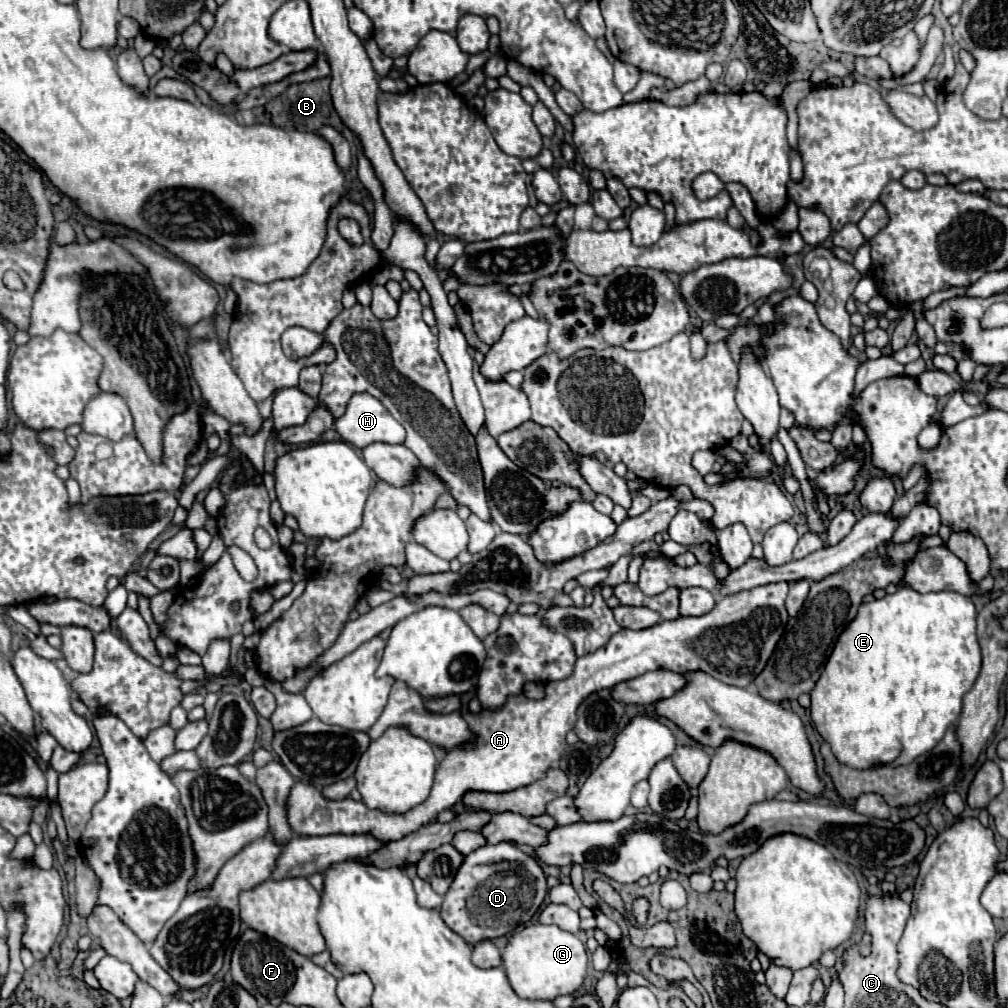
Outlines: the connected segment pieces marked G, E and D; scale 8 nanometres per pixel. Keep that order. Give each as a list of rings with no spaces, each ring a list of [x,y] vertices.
[[[544,924],[526,926],[514,934],[502,952],[502,960],[514,992],[528,1000],[554,1000],[562,994],[574,994],[582,986],[588,968],[586,946],[572,932]]]
[[[902,585],[894,594],[886,594],[882,600],[862,604],[856,618],[838,636],[836,646],[834,646],[834,650],[832,650],[832,654],[830,654],[826,666],[824,666],[824,672],[822,672],[820,680],[816,682],[816,688],[810,692],[812,722],[814,722],[816,730],[820,732],[820,736],[830,744],[830,748],[832,748],[832,752],[834,752],[834,756],[840,764],[846,764],[846,766],[858,768],[858,770],[878,768],[880,764],[894,764],[894,766],[910,764],[920,754],[932,750],[944,738],[946,730],[956,724],[960,710],[962,710],[962,698],[974,686],[974,680],[980,672],[980,662],[982,662],[982,656],[980,656],[978,640],[976,640],[976,608],[974,608],[974,604],[970,602],[968,596],[962,596],[962,594],[956,594],[956,592],[920,594],[920,592],[914,592],[912,588]]]
[[[502,842],[496,846],[484,846],[470,854],[464,864],[466,866],[460,868],[458,876],[454,878],[450,890],[444,896],[444,908],[440,910],[440,914],[444,922],[454,932],[458,932],[468,944],[494,940],[498,936],[510,934],[514,928],[526,924],[536,914],[546,896],[548,888],[542,868],[538,866],[536,858],[518,850],[516,844]]]

